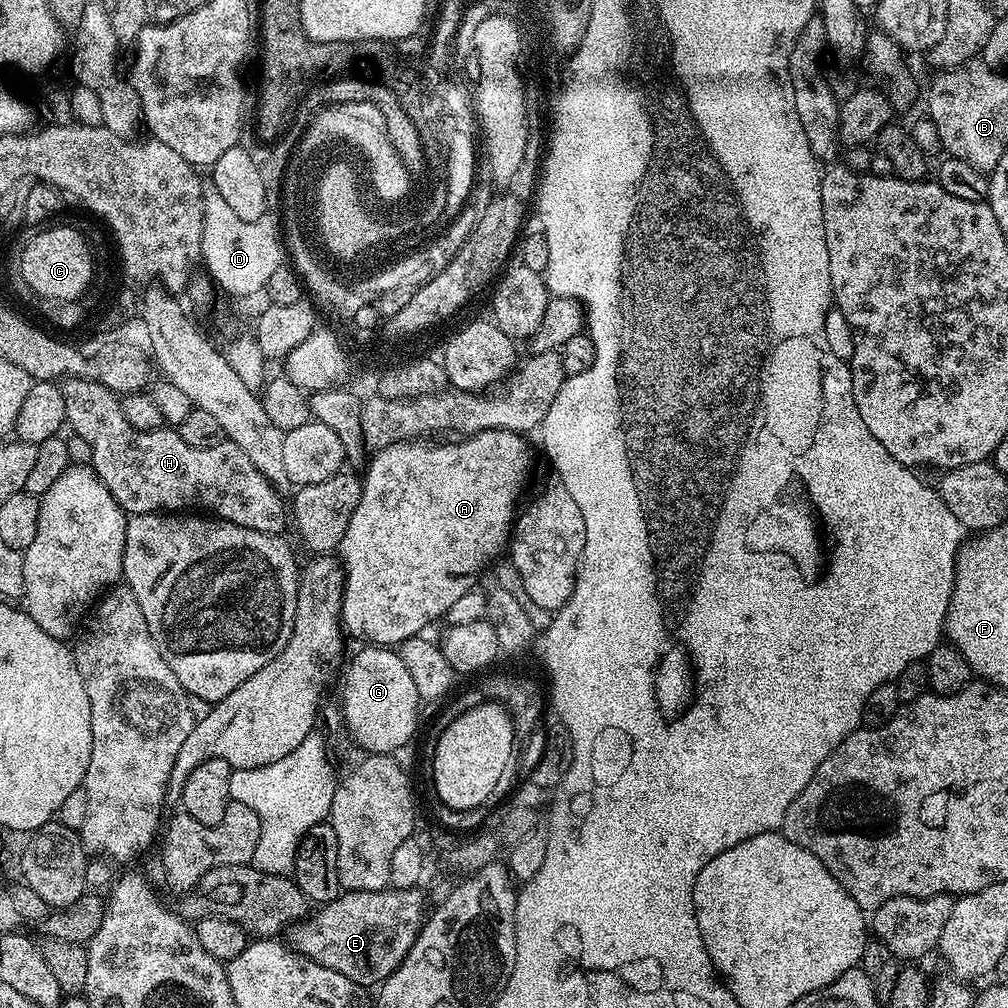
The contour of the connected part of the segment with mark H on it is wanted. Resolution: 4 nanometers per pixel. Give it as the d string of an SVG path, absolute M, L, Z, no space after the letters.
M73 376L61 379L58 385L67 427L72 427L88 443L88 452L92 455L90 467L98 474L106 490L110 490L114 502L118 502L125 514L141 516L147 512L163 513L165 510L207 510L213 517L246 526L246 530L258 530L271 536L281 535L285 531L284 523L289 523L290 516L286 511L285 501L284 504L280 501L281 493L238 446L231 442L209 448L190 446L182 442L179 431L172 426L155 428L149 432L136 430L134 426L130 426L130 422L126 422L126 418L122 418L122 406L117 393L106 386Z

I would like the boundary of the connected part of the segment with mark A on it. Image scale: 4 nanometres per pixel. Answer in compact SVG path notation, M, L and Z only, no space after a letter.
M482 430L475 432L473 436L452 442L456 444L431 444L431 439L417 438L381 448L373 455L376 456L373 460L371 457L367 461L366 471L362 476L362 498L358 498L358 506L350 517L350 526L346 526L346 534L338 549L344 569L344 597L340 622L349 637L352 635L356 640L364 640L360 642L368 646L399 646L411 636L421 635L427 624L444 618L458 598L477 587L476 575L479 574L480 567L487 560L494 559L503 548L505 551L510 544L514 517L521 503L520 491L524 488L524 440L525 437L521 433L510 430Z

